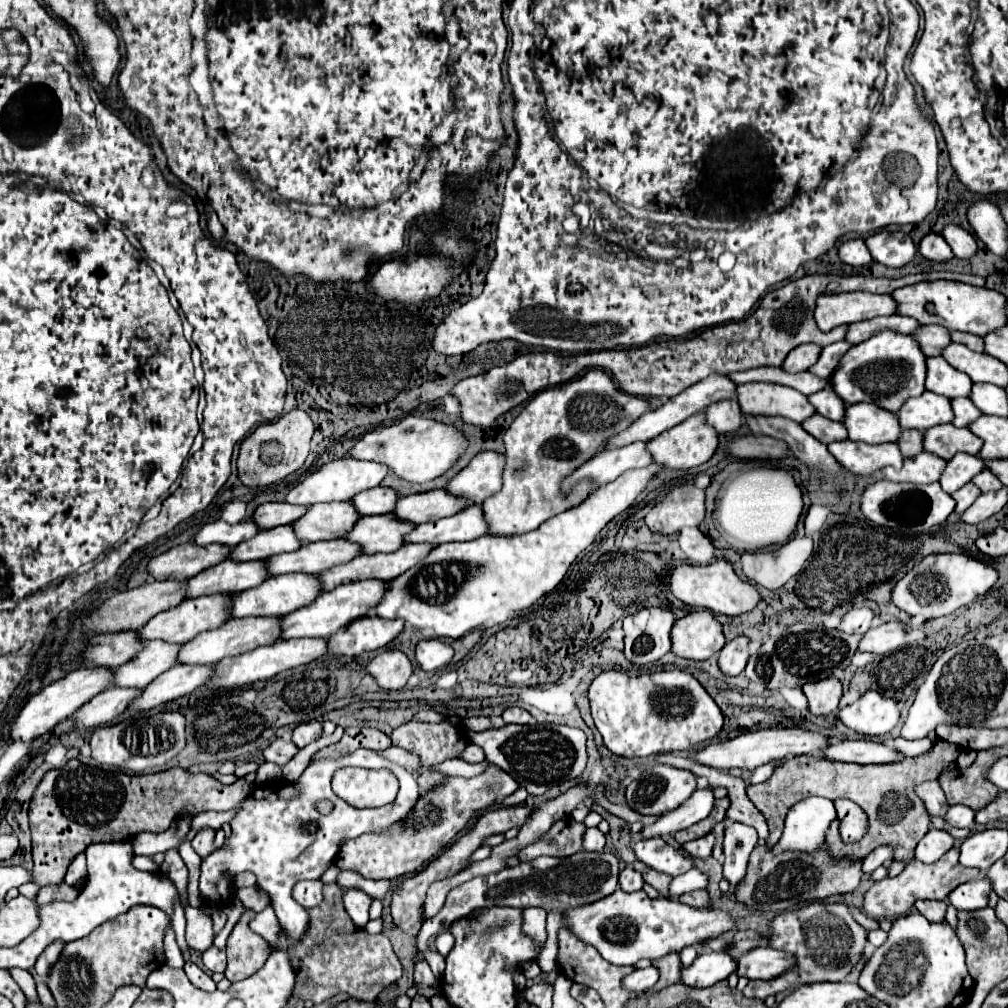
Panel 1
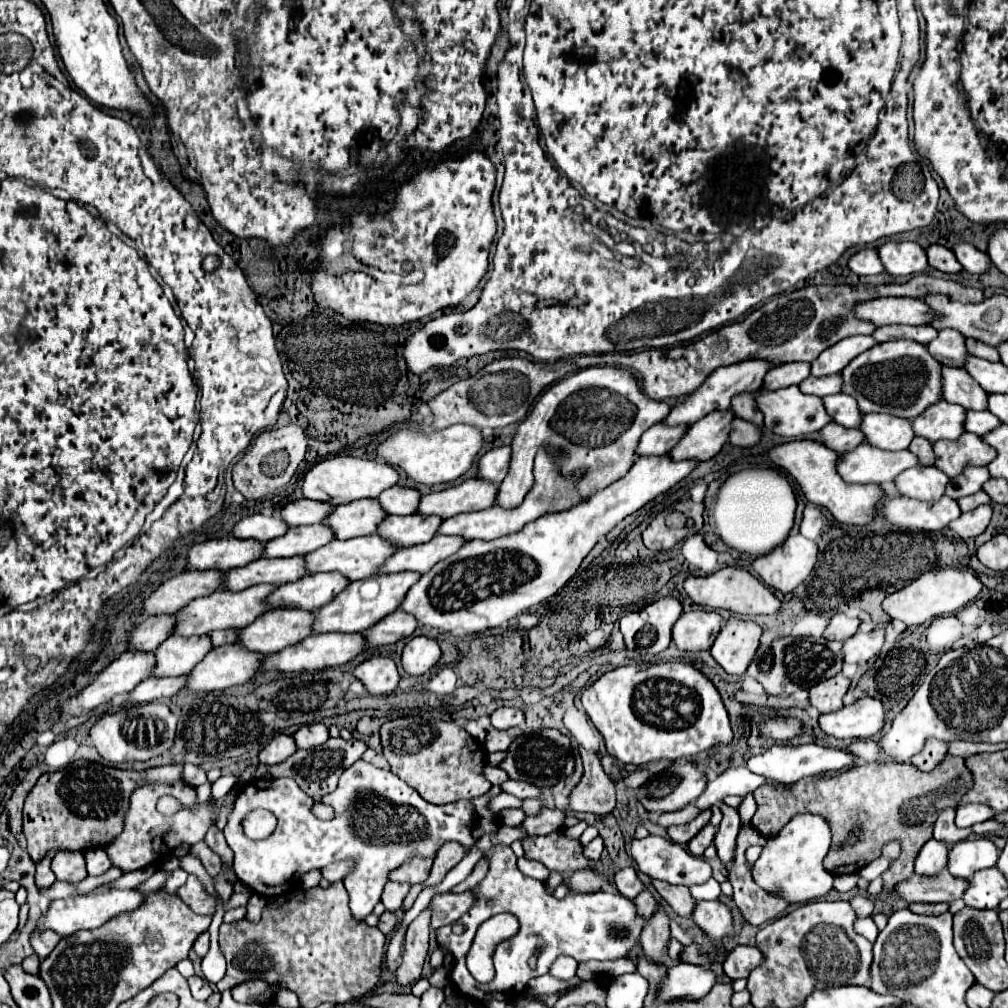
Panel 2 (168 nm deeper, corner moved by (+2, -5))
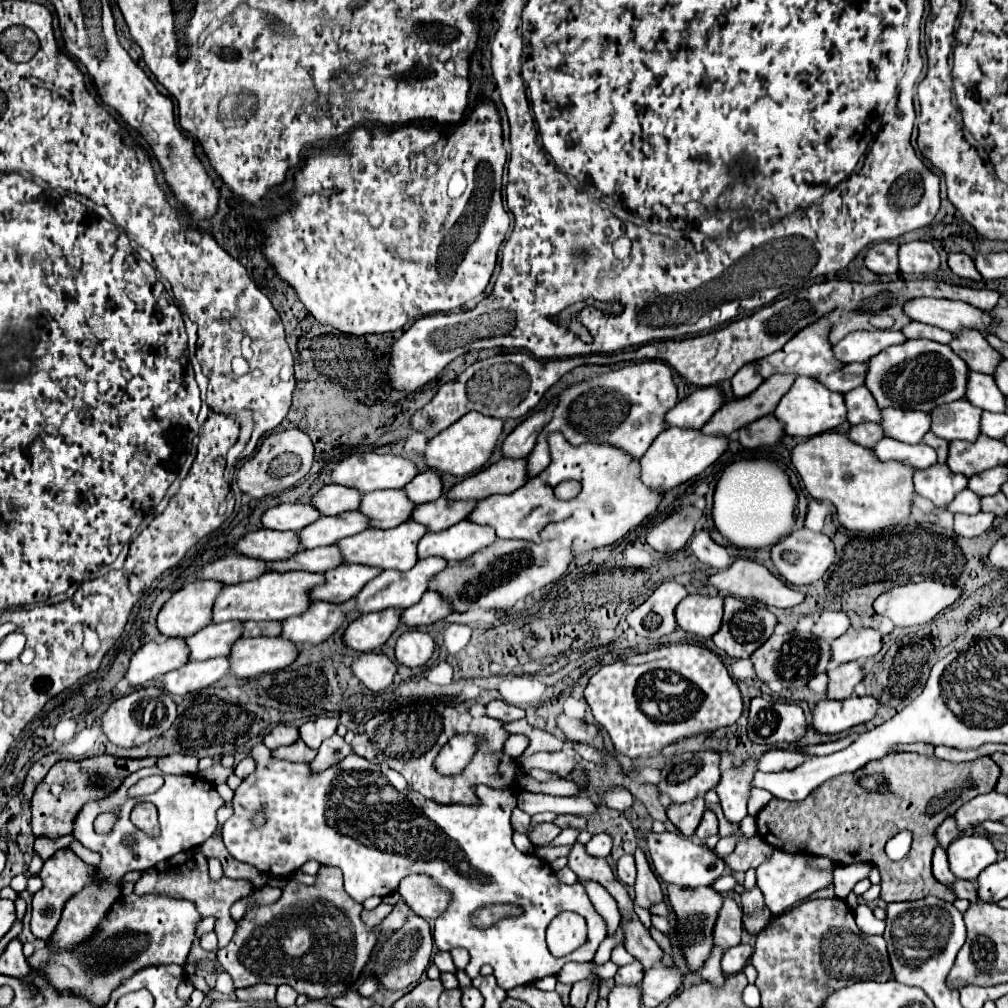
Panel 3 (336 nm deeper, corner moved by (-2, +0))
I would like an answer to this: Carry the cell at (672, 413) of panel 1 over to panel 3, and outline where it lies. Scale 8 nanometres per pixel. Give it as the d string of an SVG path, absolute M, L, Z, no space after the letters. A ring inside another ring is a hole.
M830 319L824 321L816 321L816 325L810 325L808 329L802 329L796 337L792 337L792 341L788 341L780 351L762 357L760 361L756 361L756 371L762 379L768 379L774 373L794 373L794 375L806 375L806 377L818 377L824 373L834 373L836 369L842 369L844 365L840 365L834 359L832 353L832 345L828 343L828 329L830 329Z

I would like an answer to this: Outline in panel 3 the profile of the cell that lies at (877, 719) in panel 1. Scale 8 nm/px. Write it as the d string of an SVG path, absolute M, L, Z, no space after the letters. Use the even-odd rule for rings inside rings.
M852 695L844 701L824 699L812 711L812 727L820 733L844 733L876 717L878 699Z

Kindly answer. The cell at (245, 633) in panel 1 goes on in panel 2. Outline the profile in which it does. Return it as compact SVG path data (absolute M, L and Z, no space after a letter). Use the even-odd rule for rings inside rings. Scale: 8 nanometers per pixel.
M276 608L240 630L240 644L260 654L276 654L312 634L314 612Z

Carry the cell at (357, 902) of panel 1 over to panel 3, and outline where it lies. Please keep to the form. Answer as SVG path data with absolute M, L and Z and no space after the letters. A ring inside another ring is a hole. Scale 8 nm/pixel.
M260 743L252 749L252 757L258 767L252 775L248 775L240 787L234 791L234 815L224 823L222 837L230 855L238 861L244 861L256 867L260 873L268 873L274 877L290 877L298 871L306 861L316 859L322 865L336 865L344 873L346 893L356 901L364 903L370 897L386 897L396 891L402 877L410 873L428 873L432 879L452 891L452 905L434 921L434 943L440 951L450 951L454 947L464 947L470 951L470 965L466 965L466 973L470 979L478 977L480 967L484 963L494 967L494 977L498 985L508 991L518 985L526 985L538 981L546 975L558 975L564 963L568 961L592 961L598 945L606 939L606 921L590 903L584 887L580 883L564 885L554 875L552 867L538 859L532 853L520 853L512 843L512 825L510 815L516 807L516 791L514 789L492 789L480 785L478 803L474 805L440 805L436 801L424 799L420 793L408 789L404 777L388 765L368 761L358 755L348 755L336 769L328 769L320 773L320 777L308 777L306 763L290 763L274 759L272 753ZM256 811L266 813L266 825L254 827L252 815ZM488 905L520 905L524 909L522 915L504 917L492 927L478 929L472 925L470 917L478 907ZM562 911L576 911L588 923L588 939L582 947L578 947L572 955L562 959L550 955L544 933L550 921Z

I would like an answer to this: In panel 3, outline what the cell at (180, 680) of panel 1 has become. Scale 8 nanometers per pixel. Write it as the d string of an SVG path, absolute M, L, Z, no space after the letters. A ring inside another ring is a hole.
M240 637L230 649L228 673L240 679L254 679L262 673L288 667L296 655L298 647L280 637Z

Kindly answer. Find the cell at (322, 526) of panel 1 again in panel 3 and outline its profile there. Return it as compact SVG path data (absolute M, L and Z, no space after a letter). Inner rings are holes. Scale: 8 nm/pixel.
M388 489L388 491L372 491L362 495L358 511L370 519L370 527L390 529L410 519L412 501L406 499L404 489Z

